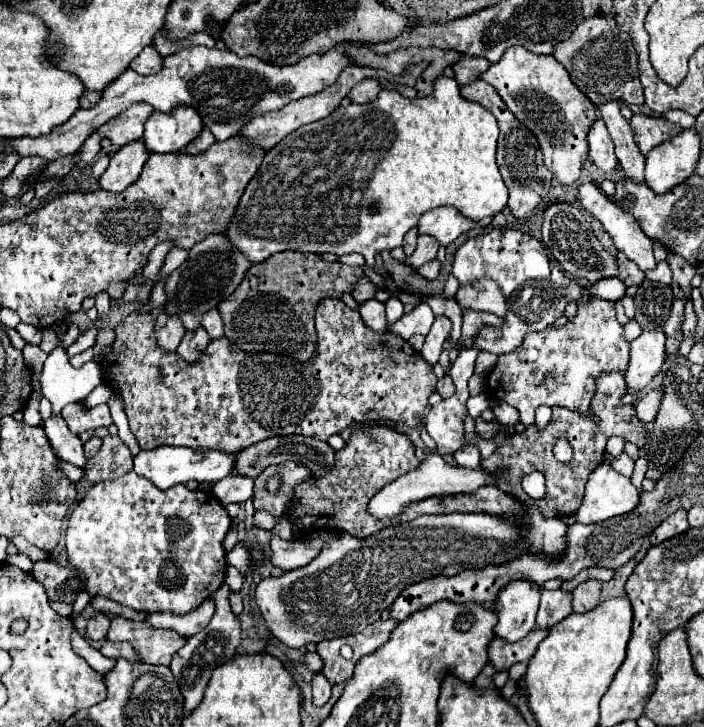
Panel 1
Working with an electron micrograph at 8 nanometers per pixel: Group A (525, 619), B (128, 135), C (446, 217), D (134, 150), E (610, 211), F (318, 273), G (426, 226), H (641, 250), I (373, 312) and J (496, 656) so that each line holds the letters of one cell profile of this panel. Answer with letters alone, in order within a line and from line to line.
A
B
C G
D
E H
F
I
J

